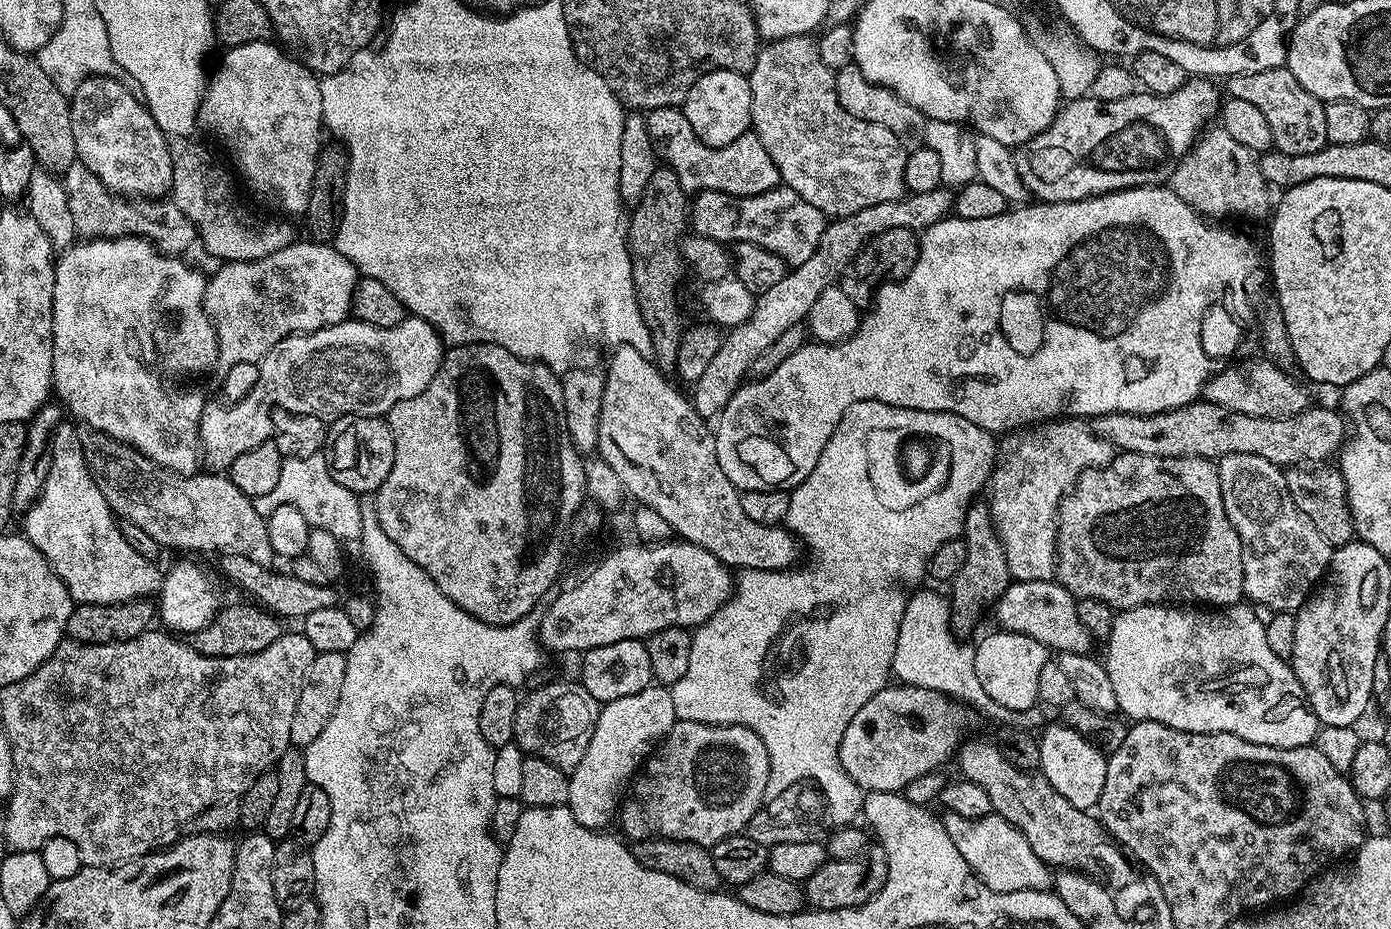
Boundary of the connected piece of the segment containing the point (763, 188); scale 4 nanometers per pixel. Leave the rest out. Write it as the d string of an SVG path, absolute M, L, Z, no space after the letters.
M655 108L647 113L650 142L654 142L657 157L678 174L678 182L685 192L721 192L731 196L753 196L769 192L781 183L774 158L766 154L766 146L749 130L726 146L711 148L694 134L690 122L680 108Z

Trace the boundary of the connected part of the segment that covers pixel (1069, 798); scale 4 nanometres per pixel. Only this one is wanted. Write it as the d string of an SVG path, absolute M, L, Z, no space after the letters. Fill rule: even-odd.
M1062 722L1052 724L1044 733L1039 733L1040 768L1042 775L1050 782L1066 802L1075 808L1092 810L1099 805L1102 798L1102 786L1106 786L1106 766L1108 761L1091 740L1082 734L1070 730Z

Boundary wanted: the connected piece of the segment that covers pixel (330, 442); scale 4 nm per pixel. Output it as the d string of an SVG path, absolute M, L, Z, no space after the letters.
M341 416L331 421L326 441L326 455L328 458L328 469L332 471L335 478L346 490L357 494L375 494L386 482L386 474L390 474L390 466L394 466L394 434L390 430L387 419L379 416Z

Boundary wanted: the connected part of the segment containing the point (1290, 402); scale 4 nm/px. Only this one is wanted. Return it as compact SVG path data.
M1259 358L1260 360L1244 360L1237 368L1226 366L1221 372L1210 377L1204 384L1202 393L1203 399L1209 400L1212 404L1217 404L1223 408L1229 408L1235 412L1242 414L1250 414L1251 416L1261 416L1262 418L1286 418L1304 411L1309 407L1308 392L1296 380L1291 380L1289 373L1285 369L1280 368L1267 358Z

